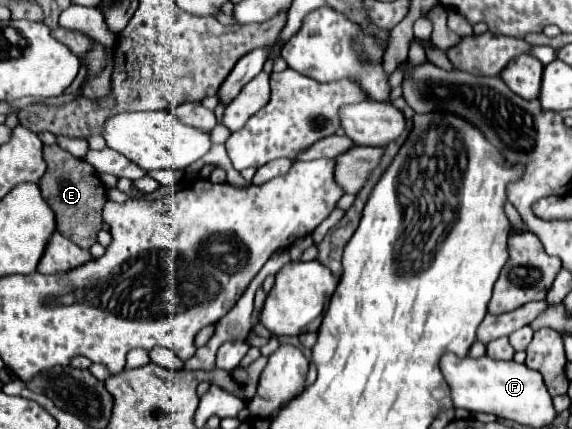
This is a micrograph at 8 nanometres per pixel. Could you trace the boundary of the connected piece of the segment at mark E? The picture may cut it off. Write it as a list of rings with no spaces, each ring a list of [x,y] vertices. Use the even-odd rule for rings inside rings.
[[[59,145],[45,147],[43,159],[47,161],[47,173],[39,181],[39,187],[43,199],[51,205],[51,209],[57,215],[57,231],[81,249],[89,249],[93,243],[97,243],[97,233],[103,225],[101,209],[107,203],[107,187],[101,183],[93,165],[73,157]]]

